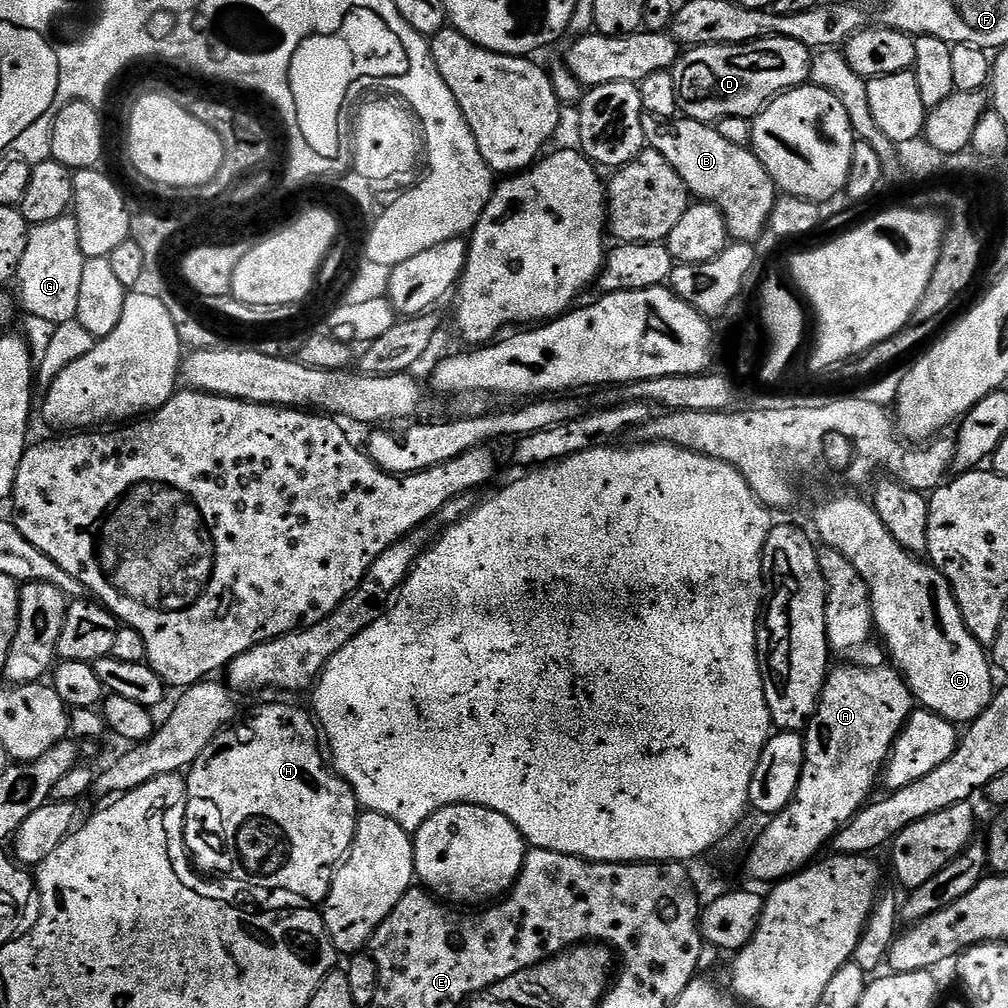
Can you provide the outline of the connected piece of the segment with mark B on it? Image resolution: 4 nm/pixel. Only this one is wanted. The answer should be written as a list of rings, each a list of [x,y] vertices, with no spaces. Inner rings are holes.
[[[676,118],[671,122],[656,122],[653,125],[650,128],[650,147],[658,150],[658,154],[662,154],[662,158],[666,158],[674,170],[678,170],[678,178],[682,178],[697,201],[712,204],[724,215],[728,235],[733,241],[756,242],[760,235],[765,235],[768,219],[778,199],[778,189],[751,147],[734,146],[734,142],[726,142],[726,138],[718,134],[715,126],[697,120]]]

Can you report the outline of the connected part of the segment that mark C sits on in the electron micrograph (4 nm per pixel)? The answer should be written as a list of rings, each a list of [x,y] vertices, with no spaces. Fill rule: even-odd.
[[[836,496],[833,500],[826,501],[816,512],[816,532],[818,540],[820,535],[821,545],[838,550],[838,554],[842,554],[842,558],[846,558],[846,562],[850,562],[854,570],[858,570],[858,574],[862,574],[868,587],[868,596],[872,600],[875,631],[884,635],[887,655],[888,652],[892,655],[891,663],[903,676],[915,703],[921,709],[938,714],[943,720],[950,720],[957,726],[971,725],[973,720],[977,720],[988,709],[988,703],[992,701],[994,668],[985,645],[977,642],[964,625],[952,588],[942,573],[894,541],[893,535],[886,530],[886,526],[882,526],[882,518],[878,518],[867,499]]]

